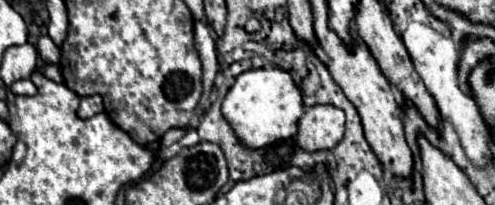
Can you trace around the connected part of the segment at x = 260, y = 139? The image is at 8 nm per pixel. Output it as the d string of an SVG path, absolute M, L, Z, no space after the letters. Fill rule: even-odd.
M272 64L242 72L222 102L224 118L234 128L240 142L244 142L250 148L262 148L276 140L294 136L302 112L302 90L296 86L290 72Z

